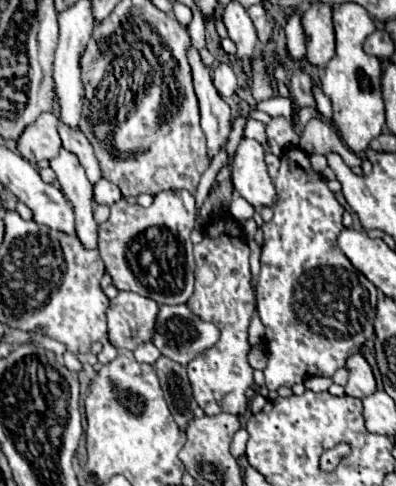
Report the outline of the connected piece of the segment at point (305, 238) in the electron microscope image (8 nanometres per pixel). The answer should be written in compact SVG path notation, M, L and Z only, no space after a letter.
M292 148L288 154L282 156L282 166L280 166L280 172L278 176L274 178L274 186L276 186L276 194L278 194L278 202L274 206L274 218L262 226L262 232L264 232L264 244L262 244L262 256L260 256L260 264L262 264L262 270L260 270L260 276L258 276L258 284L256 284L256 312L266 328L266 354L268 354L268 366L264 370L264 378L266 378L266 388L268 390L278 390L280 386L294 386L296 382L302 382L304 378L308 376L326 376L326 378L332 378L332 374L342 368L346 364L346 358L350 354L356 354L362 344L374 334L374 314L376 314L376 300L370 300L368 298L368 288L364 288L360 284L360 278L358 278L358 270L354 270L354 266L350 264L350 260L340 252L340 248L336 246L336 238L340 234L340 230L344 228L342 226L342 212L344 208L340 206L340 202L336 200L336 196L330 192L326 180L314 172L310 160L308 160L308 154L300 148Z

